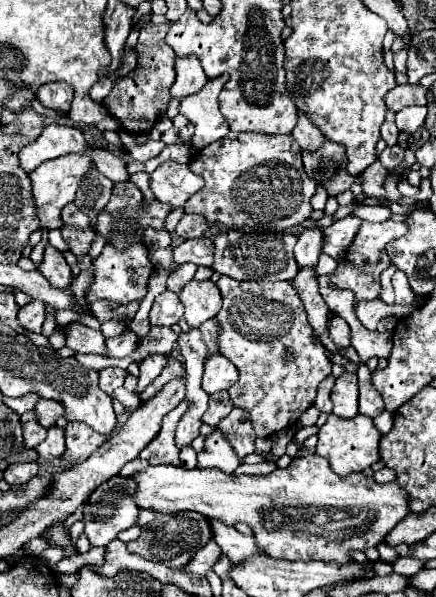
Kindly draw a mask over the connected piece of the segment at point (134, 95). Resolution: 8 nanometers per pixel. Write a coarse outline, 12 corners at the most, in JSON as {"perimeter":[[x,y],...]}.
{"perimeter":[[169,23],[141,25],[139,69],[103,105],[131,133],[165,111],[175,53]]}

